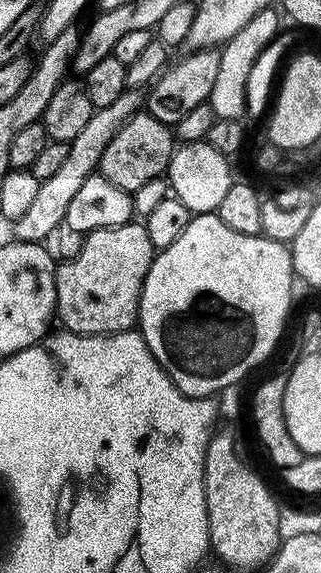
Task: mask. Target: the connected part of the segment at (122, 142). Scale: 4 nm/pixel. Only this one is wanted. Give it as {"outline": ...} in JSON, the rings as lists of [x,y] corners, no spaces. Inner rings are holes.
{"outline":[[[145,112],[133,114],[128,121],[112,136],[108,148],[104,148],[104,156],[100,156],[97,173],[104,175],[116,188],[124,188],[133,192],[140,184],[148,184],[148,180],[161,178],[170,169],[170,161],[176,149],[176,134],[156,116]]]}

